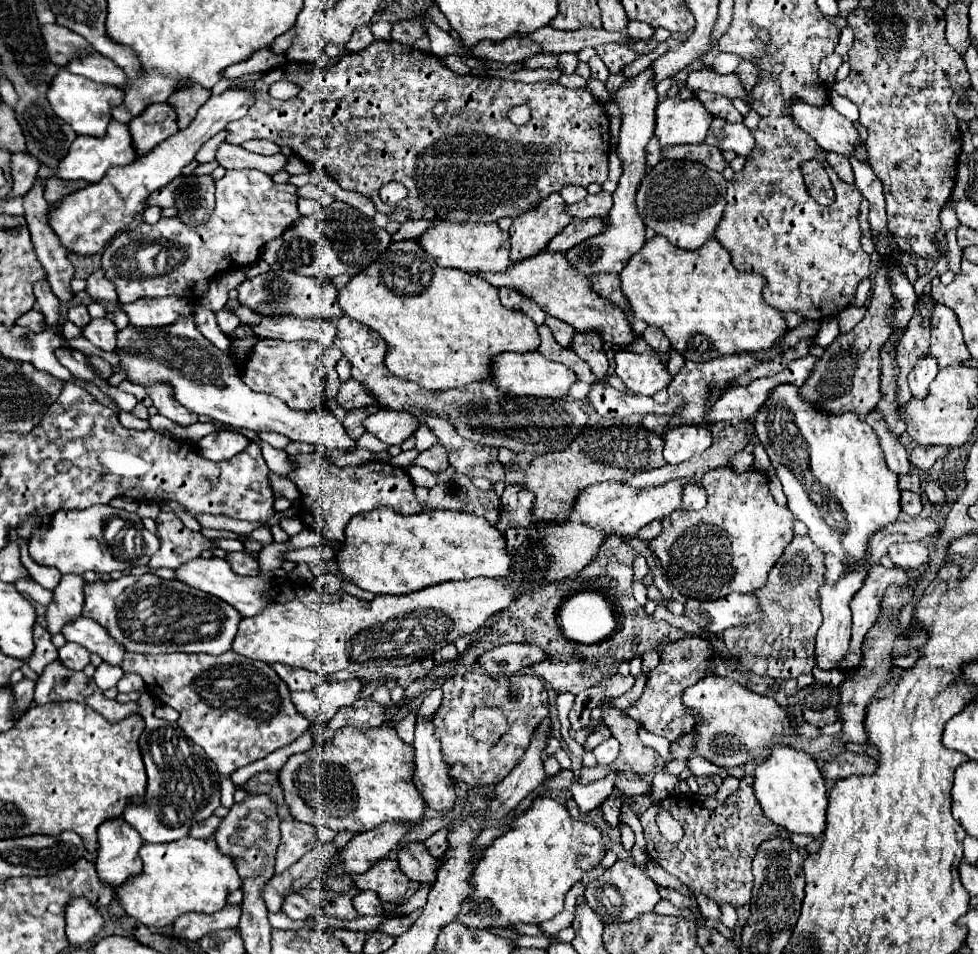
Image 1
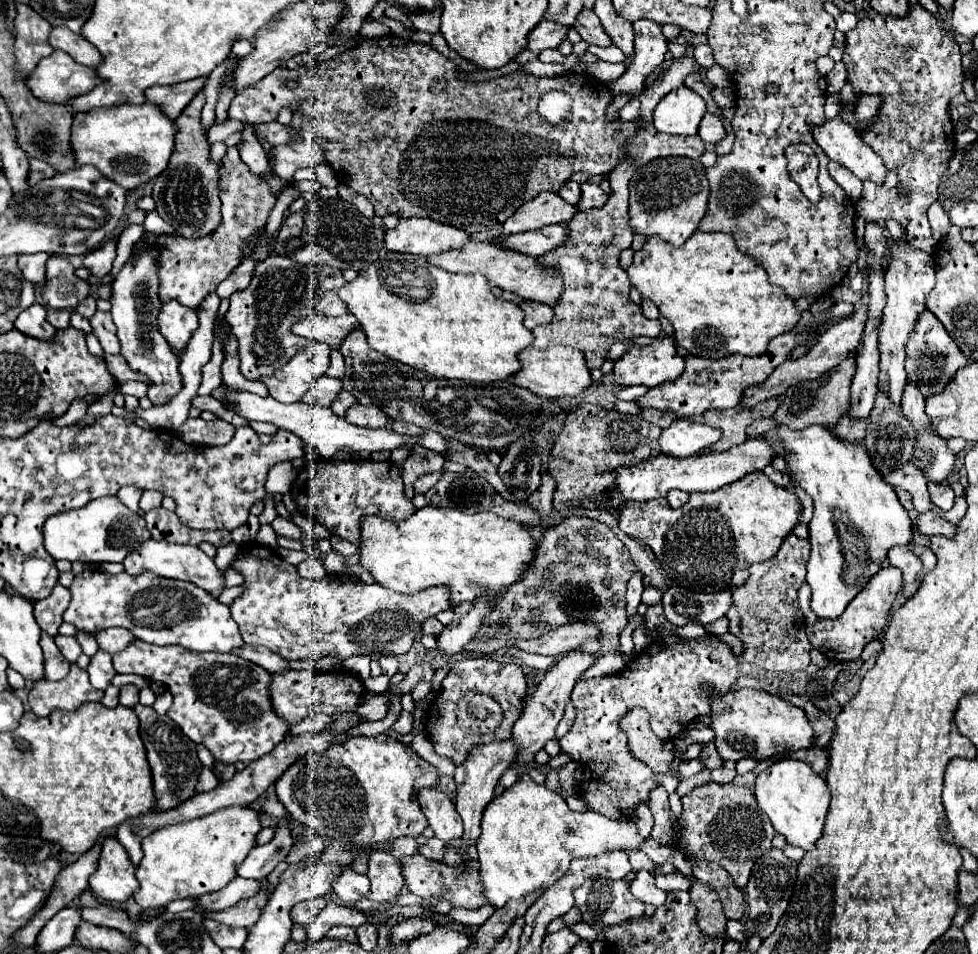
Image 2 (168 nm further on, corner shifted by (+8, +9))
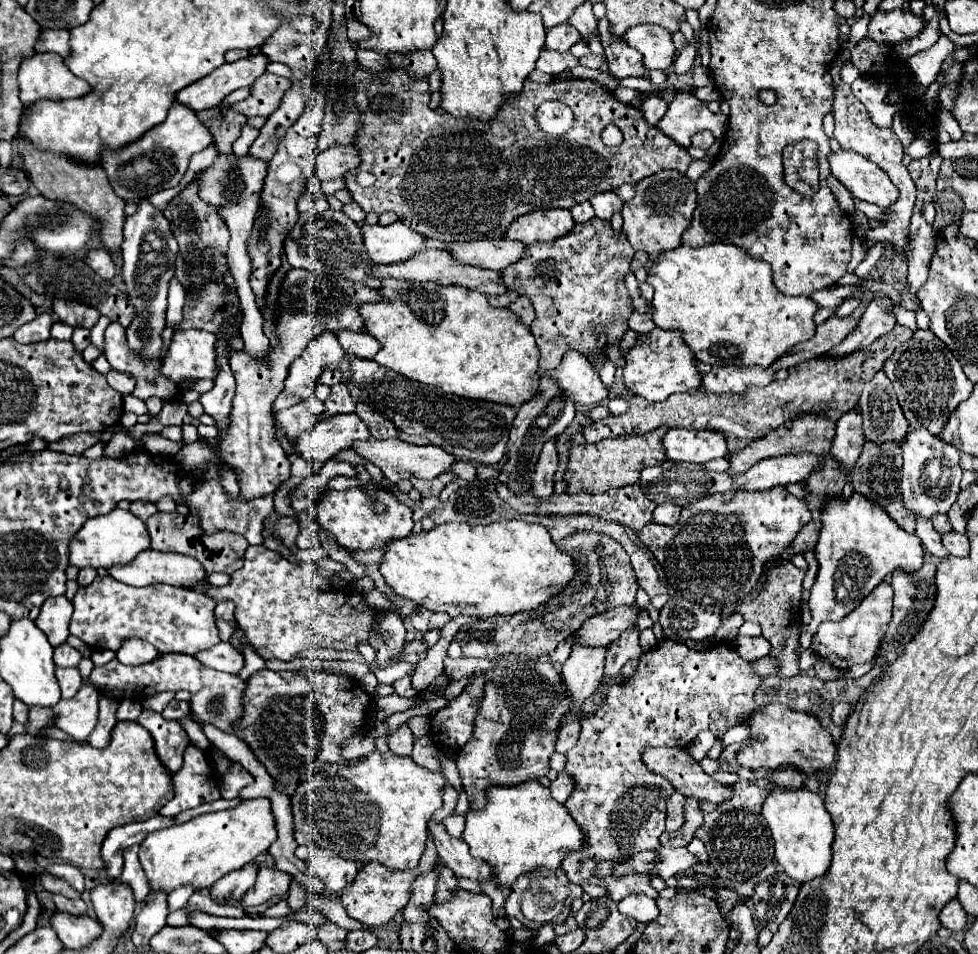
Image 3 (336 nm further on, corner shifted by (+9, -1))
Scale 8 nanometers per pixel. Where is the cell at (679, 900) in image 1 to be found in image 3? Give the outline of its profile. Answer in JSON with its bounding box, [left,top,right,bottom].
[618,893,658,921]

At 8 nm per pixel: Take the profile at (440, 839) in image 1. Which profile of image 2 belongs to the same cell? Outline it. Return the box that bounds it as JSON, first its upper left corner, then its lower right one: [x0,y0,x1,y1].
[421,839,443,861]

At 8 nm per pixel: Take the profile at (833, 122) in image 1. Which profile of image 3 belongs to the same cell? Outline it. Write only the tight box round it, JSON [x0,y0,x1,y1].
[828,149,898,209]

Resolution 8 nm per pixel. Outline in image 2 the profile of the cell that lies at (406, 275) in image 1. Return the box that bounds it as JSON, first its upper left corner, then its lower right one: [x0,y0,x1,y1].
[339,253,533,383]

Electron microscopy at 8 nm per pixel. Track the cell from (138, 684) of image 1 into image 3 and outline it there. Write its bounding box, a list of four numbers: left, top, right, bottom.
[116,699,142,721]

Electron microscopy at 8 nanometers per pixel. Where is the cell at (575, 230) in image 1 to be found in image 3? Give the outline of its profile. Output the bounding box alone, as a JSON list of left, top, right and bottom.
[450,239,528,271]

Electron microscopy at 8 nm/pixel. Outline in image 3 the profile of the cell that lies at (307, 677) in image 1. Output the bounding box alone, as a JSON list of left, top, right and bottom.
[196,641,244,673]

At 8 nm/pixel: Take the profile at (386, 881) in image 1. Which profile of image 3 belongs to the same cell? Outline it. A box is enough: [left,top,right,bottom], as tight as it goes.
[340,839,438,927]

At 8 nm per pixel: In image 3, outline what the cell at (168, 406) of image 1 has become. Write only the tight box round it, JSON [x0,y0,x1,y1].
[122,201,178,359]

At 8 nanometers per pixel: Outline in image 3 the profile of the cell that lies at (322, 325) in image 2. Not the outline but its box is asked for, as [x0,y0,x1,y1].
[336,329,380,359]

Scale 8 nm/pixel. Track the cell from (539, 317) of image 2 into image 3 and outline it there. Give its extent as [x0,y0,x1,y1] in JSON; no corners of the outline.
[508,297,536,327]

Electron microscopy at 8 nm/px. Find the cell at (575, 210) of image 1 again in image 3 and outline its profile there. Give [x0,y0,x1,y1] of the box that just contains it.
[590,191,624,221]

